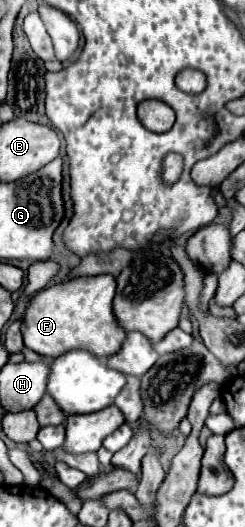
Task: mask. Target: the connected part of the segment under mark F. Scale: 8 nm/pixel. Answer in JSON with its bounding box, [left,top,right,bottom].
[22,274,126,360]

